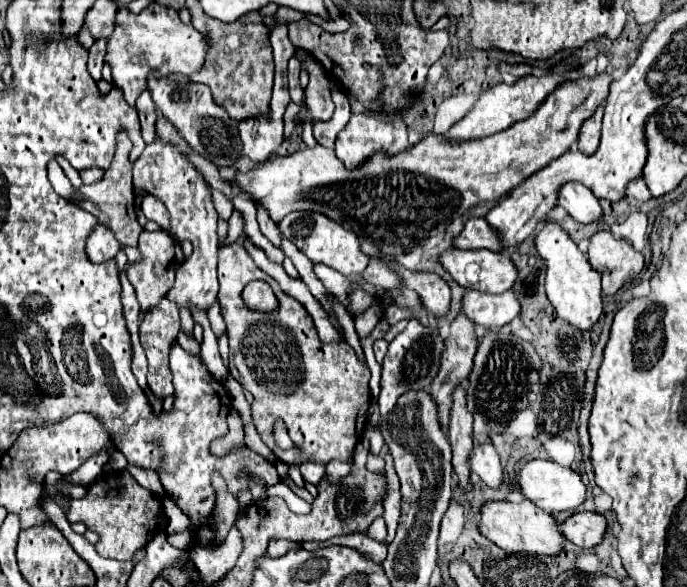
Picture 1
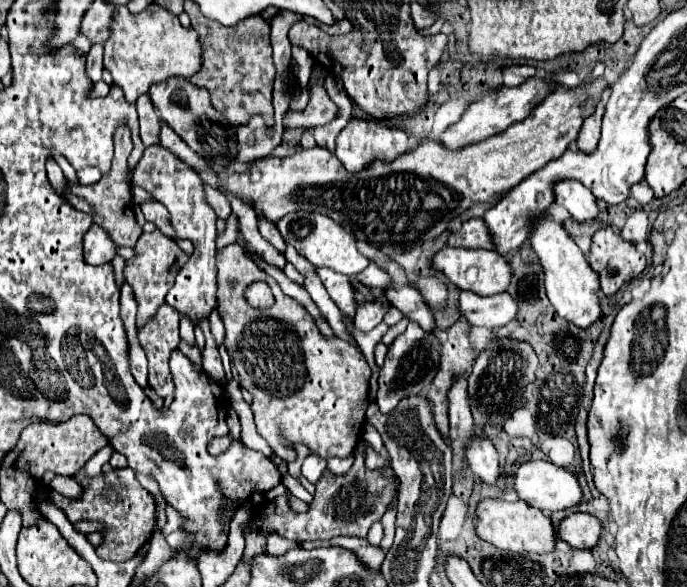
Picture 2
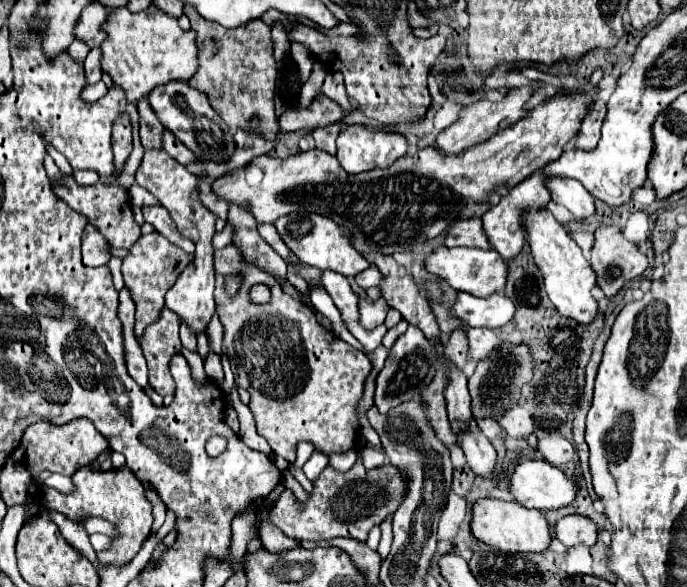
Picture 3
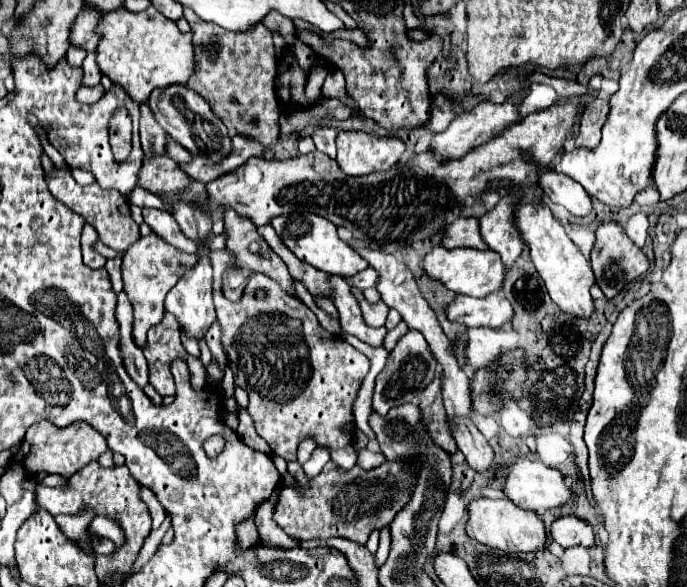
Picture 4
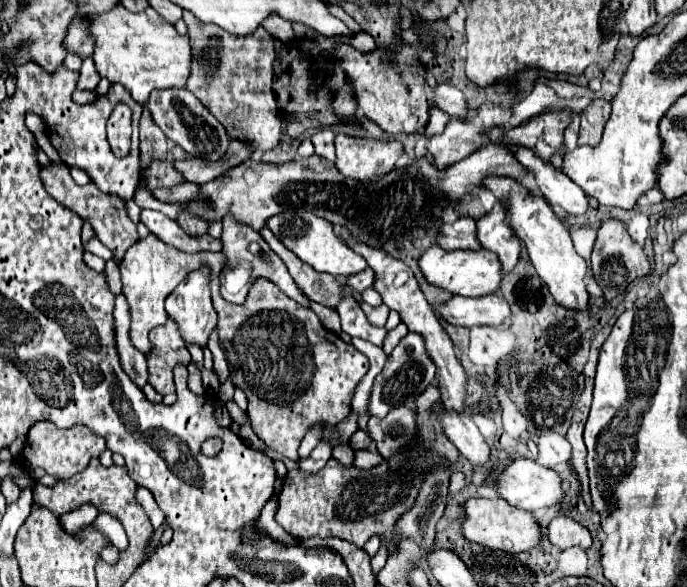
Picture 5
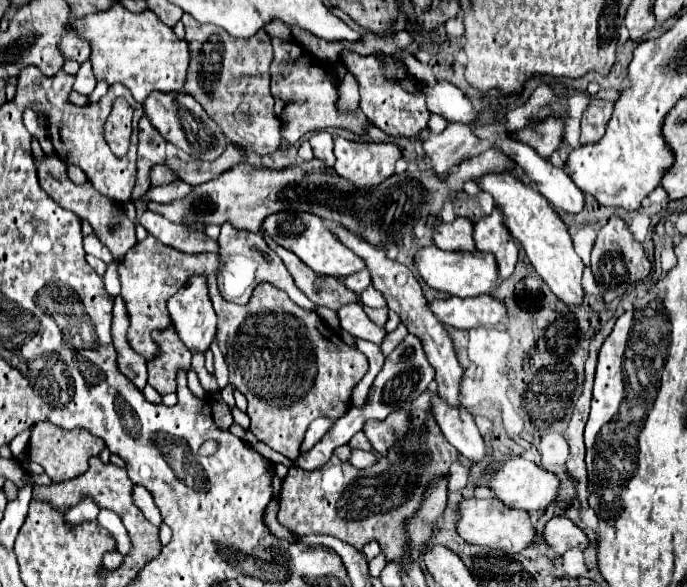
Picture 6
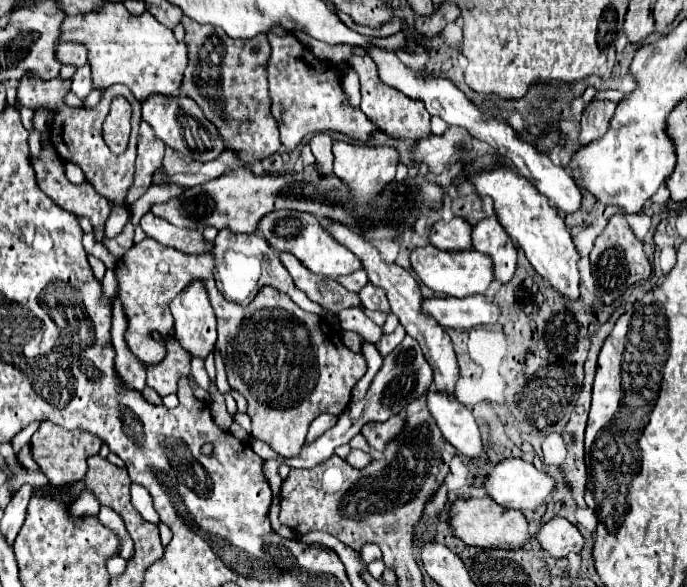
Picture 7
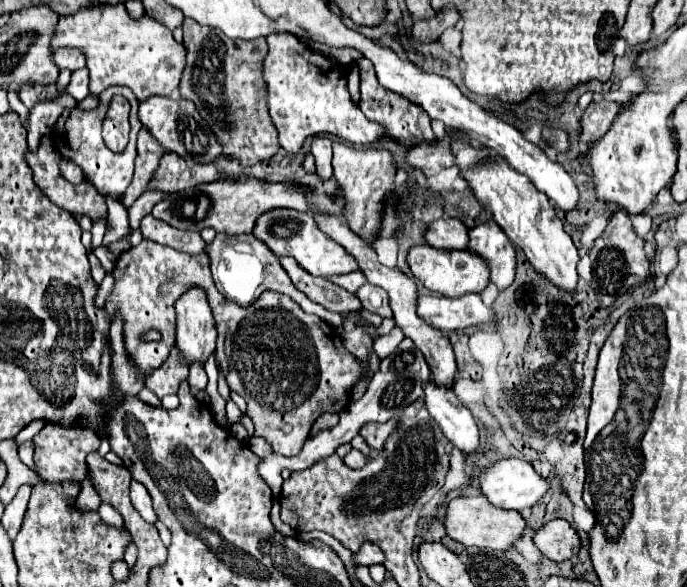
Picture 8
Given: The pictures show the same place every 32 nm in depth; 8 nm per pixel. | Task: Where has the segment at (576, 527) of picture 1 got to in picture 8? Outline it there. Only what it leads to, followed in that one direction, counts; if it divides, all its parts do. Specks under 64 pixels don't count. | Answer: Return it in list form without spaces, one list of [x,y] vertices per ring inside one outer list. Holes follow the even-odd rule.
[[[554,518],[544,524],[536,534],[534,542],[544,556],[550,560],[562,562],[568,560],[572,554],[580,552],[580,536],[574,526],[562,518]]]

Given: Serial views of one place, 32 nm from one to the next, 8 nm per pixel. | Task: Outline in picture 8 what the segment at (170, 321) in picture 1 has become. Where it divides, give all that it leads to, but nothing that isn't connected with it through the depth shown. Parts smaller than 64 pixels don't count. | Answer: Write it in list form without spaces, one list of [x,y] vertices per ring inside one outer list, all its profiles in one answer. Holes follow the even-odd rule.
[[[172,346],[170,356],[164,360],[156,372],[150,372],[146,376],[146,386],[158,394],[158,398],[164,398],[168,394],[176,394],[178,384],[188,378],[188,368],[180,364],[180,352],[176,352],[176,346]]]

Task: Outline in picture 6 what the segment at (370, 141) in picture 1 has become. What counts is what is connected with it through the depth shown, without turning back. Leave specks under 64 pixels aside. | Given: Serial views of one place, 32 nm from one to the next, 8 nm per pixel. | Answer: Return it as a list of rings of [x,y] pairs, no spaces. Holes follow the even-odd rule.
[[[338,136],[334,140],[334,156],[334,170],[366,192],[394,174],[394,164],[402,150],[390,142],[352,142]]]

